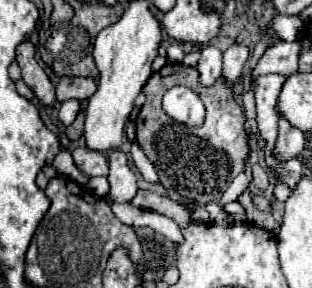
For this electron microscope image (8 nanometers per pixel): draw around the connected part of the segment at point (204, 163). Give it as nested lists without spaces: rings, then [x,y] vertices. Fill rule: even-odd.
[[[180,62],[166,64],[160,72],[154,72],[150,80],[144,84],[142,92],[146,94],[146,102],[136,118],[136,136],[144,154],[156,166],[160,176],[160,184],[168,190],[176,190],[180,196],[190,198],[194,202],[206,204],[210,200],[218,200],[230,182],[244,172],[250,144],[248,132],[244,128],[244,110],[234,100],[232,90],[220,78],[214,86],[206,88],[198,82],[198,70],[192,66],[184,66]],[[176,86],[188,86],[194,90],[206,106],[204,124],[198,128],[172,122],[172,118],[162,110],[162,94]]]

